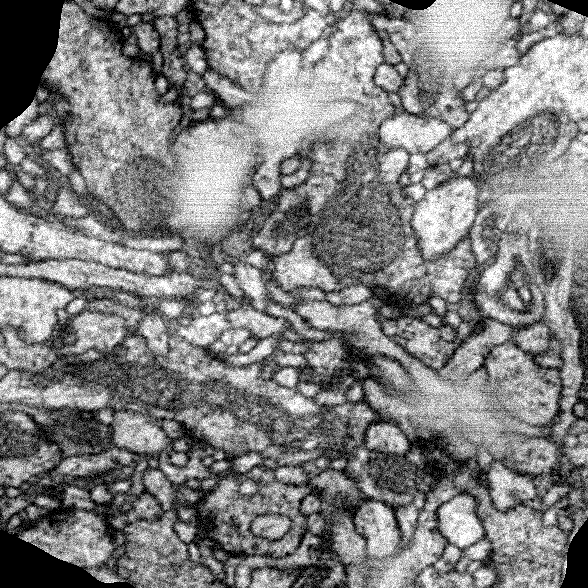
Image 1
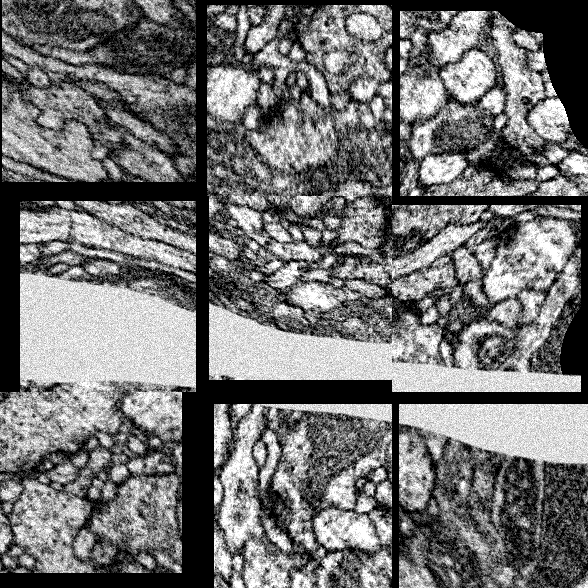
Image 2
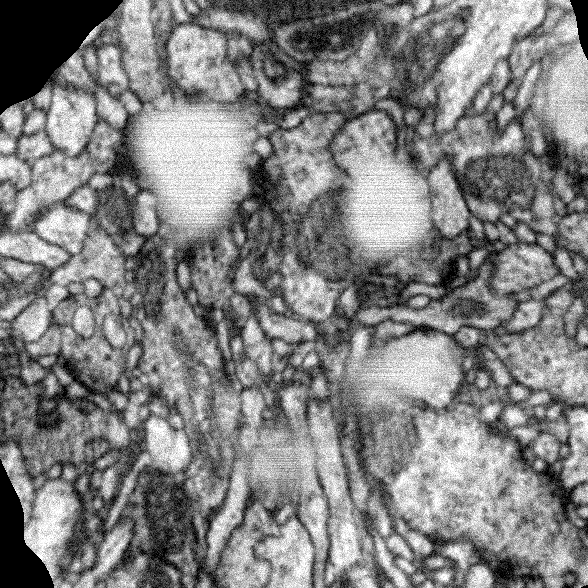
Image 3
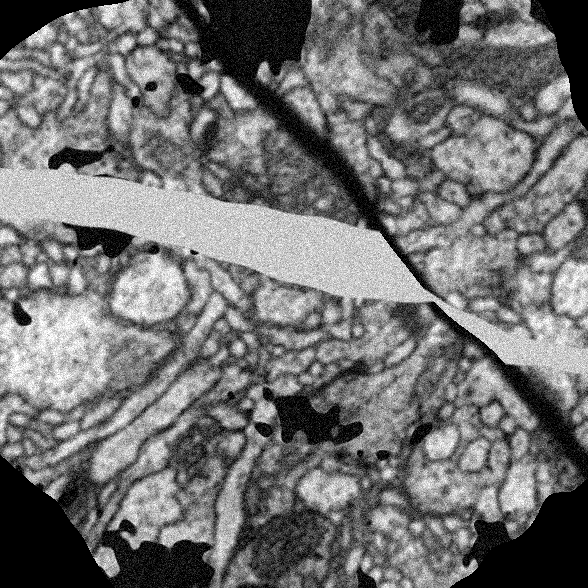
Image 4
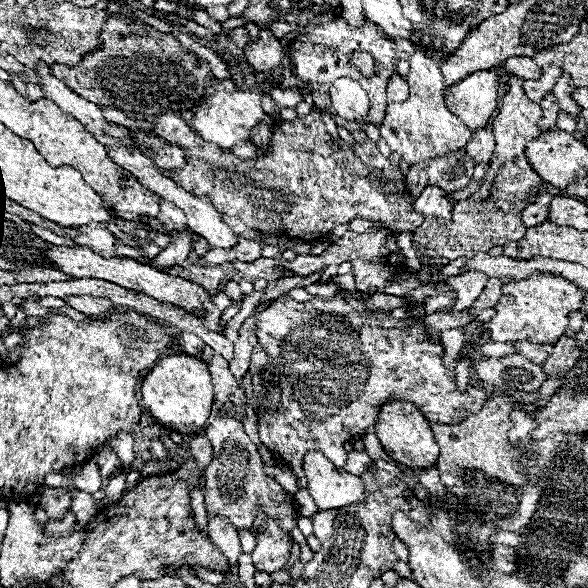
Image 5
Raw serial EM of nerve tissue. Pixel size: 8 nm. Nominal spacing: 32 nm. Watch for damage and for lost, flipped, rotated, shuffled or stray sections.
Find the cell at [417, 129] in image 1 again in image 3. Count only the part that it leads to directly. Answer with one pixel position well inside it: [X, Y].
[451, 210]

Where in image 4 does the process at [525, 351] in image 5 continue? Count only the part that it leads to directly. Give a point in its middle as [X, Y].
[461, 116]

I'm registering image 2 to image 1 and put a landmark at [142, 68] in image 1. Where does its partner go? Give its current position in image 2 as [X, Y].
[67, 447]

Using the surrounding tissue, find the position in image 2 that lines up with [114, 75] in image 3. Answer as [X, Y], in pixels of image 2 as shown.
[577, 167]

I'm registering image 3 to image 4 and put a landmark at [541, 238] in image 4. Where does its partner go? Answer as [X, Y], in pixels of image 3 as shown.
[124, 91]

